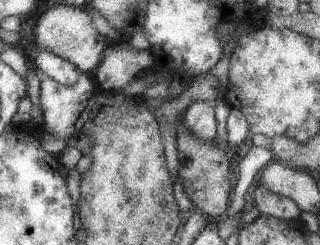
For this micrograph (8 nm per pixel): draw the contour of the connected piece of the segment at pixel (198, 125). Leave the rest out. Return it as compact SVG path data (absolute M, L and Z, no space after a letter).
M193 101L189 104L181 119L184 131L198 139L212 141L216 139L213 108L212 101Z

